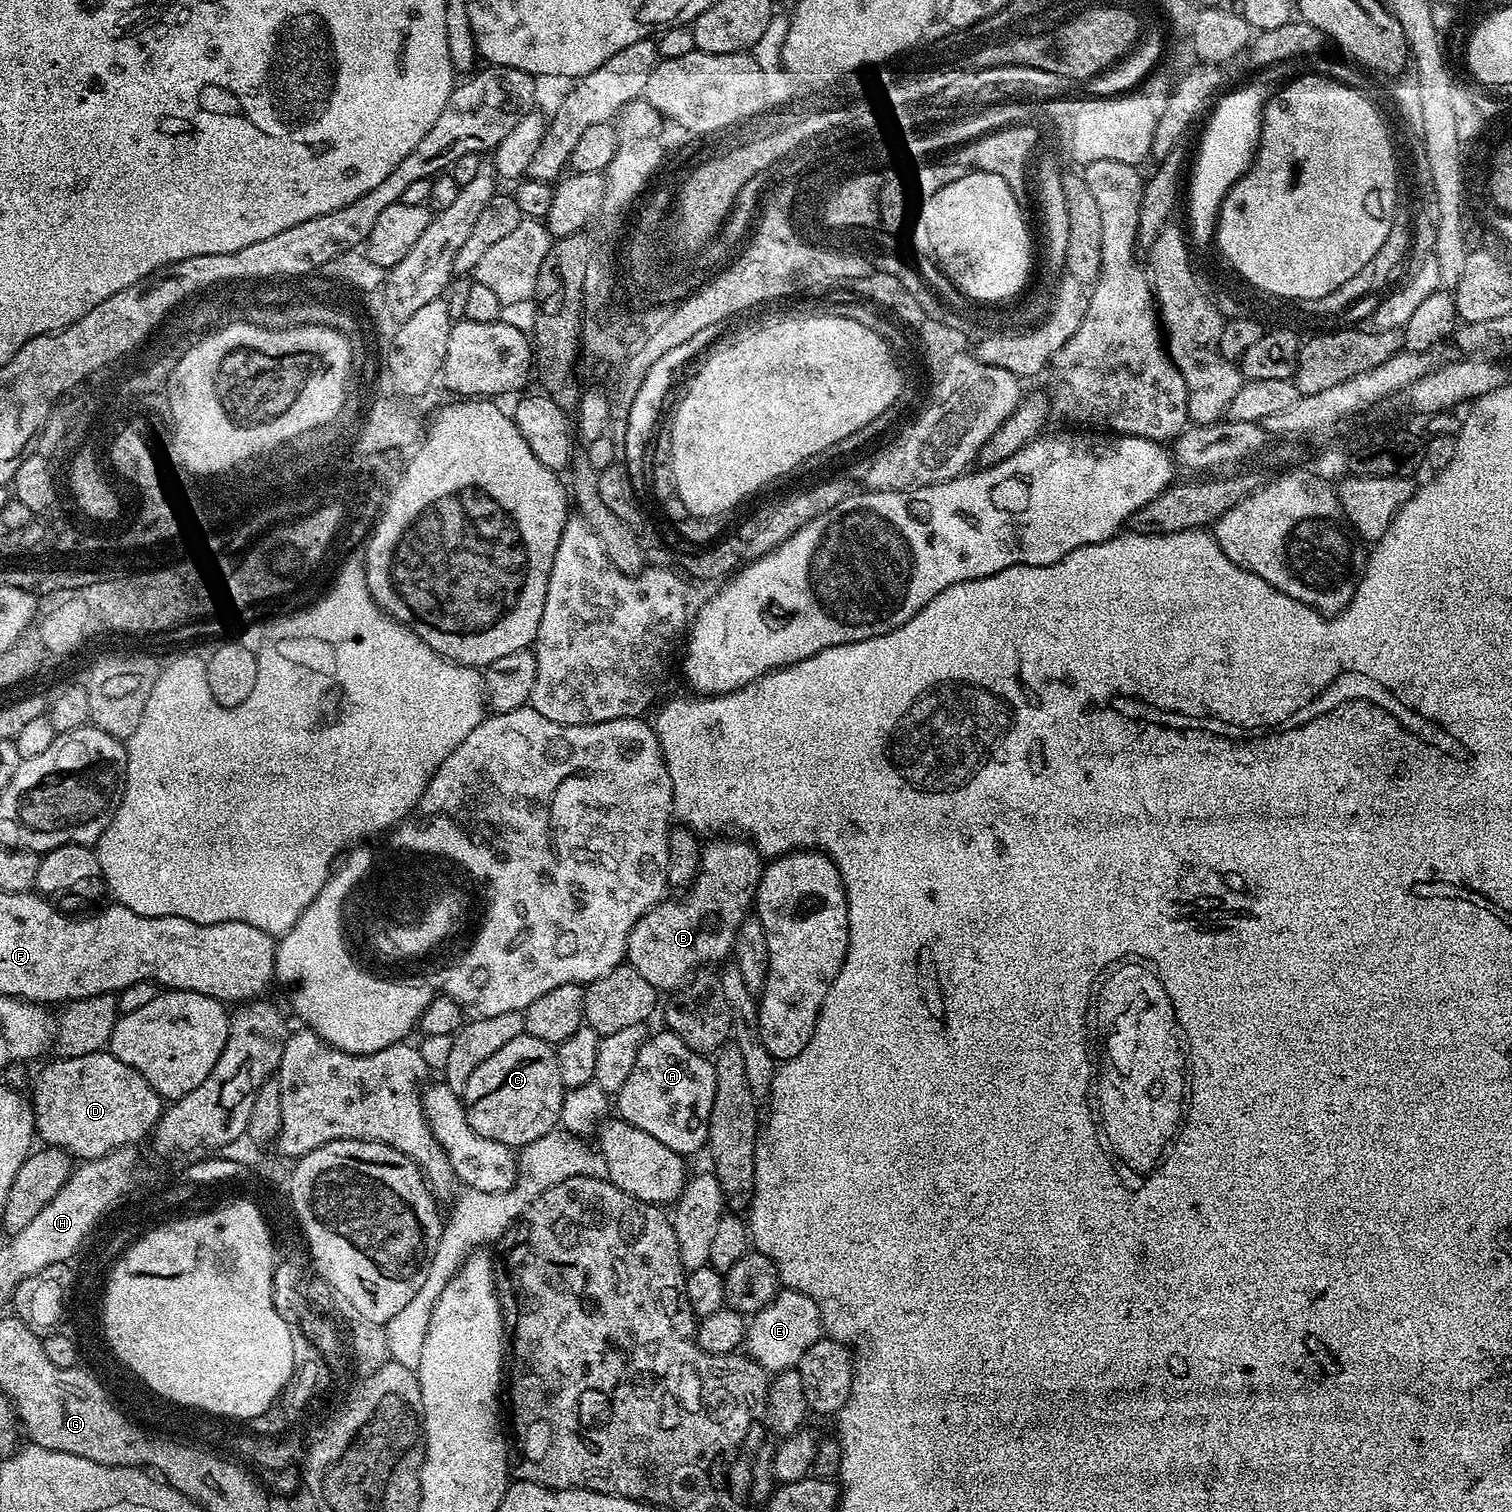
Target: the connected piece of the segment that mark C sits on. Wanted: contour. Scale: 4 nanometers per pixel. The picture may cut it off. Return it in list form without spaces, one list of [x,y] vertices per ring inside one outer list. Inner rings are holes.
[[[525,1034],[514,1038],[514,1042],[506,1042],[502,1050],[490,1054],[490,1058],[470,1074],[462,1099],[470,1126],[474,1126],[482,1138],[519,1150],[557,1131],[565,1091],[562,1074],[558,1074],[555,1047]]]

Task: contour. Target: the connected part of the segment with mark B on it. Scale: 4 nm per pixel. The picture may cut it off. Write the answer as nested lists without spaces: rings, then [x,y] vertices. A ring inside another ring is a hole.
[[[716,838],[712,845],[705,847],[700,853],[700,873],[696,875],[696,880],[692,883],[692,887],[683,893],[684,900],[671,900],[665,898],[660,903],[655,904],[654,907],[647,912],[642,919],[634,926],[634,930],[628,939],[628,954],[626,957],[627,963],[632,965],[634,970],[638,970],[638,974],[642,974],[642,978],[646,978],[646,982],[650,982],[650,986],[654,986],[661,993],[671,993],[673,990],[679,989],[700,968],[703,964],[716,964],[720,966],[725,963],[733,955],[736,946],[736,935],[742,926],[744,920],[749,919],[750,913],[753,911],[756,902],[756,891],[760,885],[760,879],[764,873],[766,864],[762,859],[759,850],[756,848],[755,843],[749,842],[744,838],[736,838],[740,840],[724,840],[728,838]]]

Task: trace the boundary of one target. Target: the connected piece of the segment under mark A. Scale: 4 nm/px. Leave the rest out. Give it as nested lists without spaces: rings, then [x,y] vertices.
[[[663,1030],[649,1035],[644,1045],[638,1050],[638,1058],[634,1070],[626,1078],[626,1082],[614,1096],[614,1108],[619,1119],[630,1126],[638,1126],[638,1130],[646,1130],[646,1134],[658,1138],[662,1146],[670,1146],[670,1150],[681,1156],[691,1157],[691,1152],[703,1149],[708,1142],[708,1123],[710,1110],[714,1110],[714,1090],[716,1089],[716,1066],[707,1055],[690,1050],[682,1038],[678,1038],[670,1030]]]

